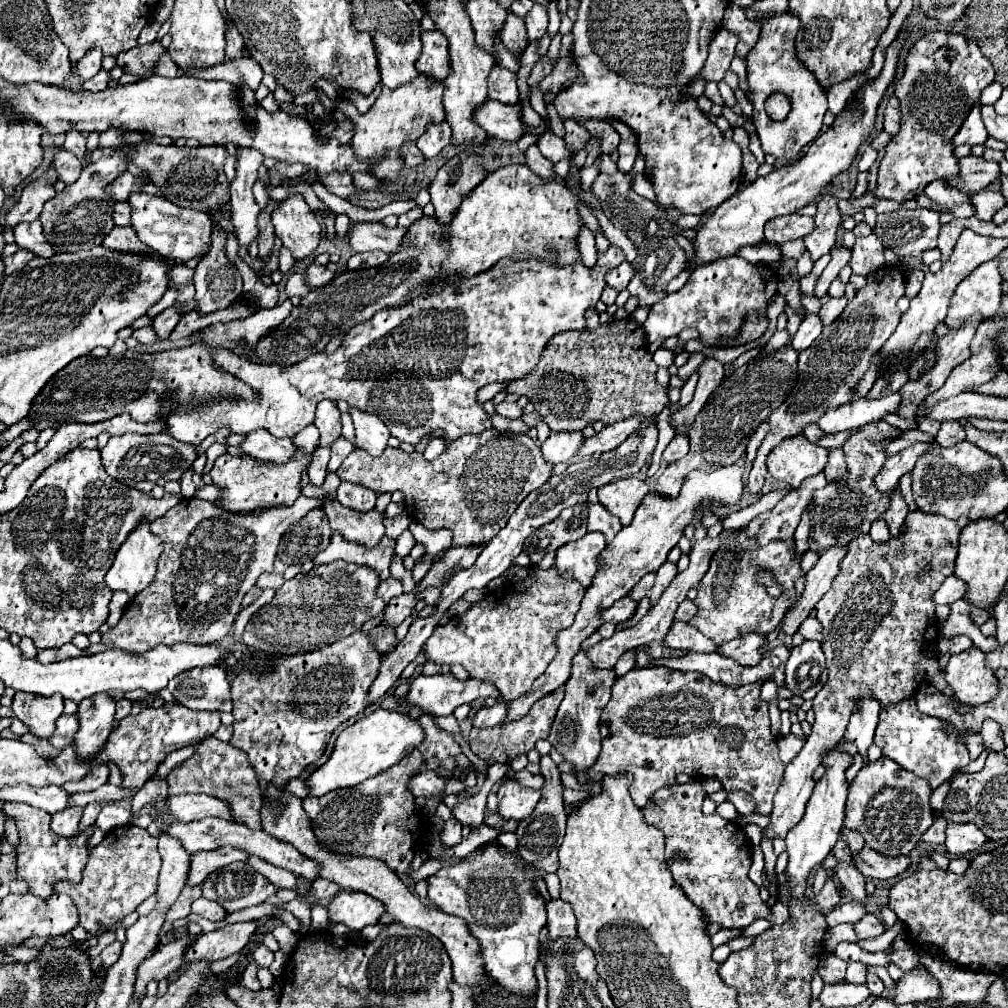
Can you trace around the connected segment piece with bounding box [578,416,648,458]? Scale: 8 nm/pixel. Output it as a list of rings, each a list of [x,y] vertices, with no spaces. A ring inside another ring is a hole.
[[[634,416],[634,418],[628,418],[628,420],[622,420],[622,422],[616,422],[616,424],[602,428],[600,432],[596,432],[594,436],[590,436],[582,442],[582,450],[578,450],[578,456],[588,458],[594,452],[602,454],[602,452],[618,448],[632,432],[638,430],[638,426],[642,422],[648,422],[648,418],[646,416]]]

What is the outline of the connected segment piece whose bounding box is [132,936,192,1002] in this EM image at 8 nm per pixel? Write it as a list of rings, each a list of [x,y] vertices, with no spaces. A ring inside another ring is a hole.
[[[184,936],[176,942],[170,942],[170,944],[164,944],[160,946],[152,956],[148,956],[140,968],[138,968],[138,974],[136,974],[136,984],[134,984],[134,996],[132,996],[132,1002],[140,1002],[140,998],[144,996],[142,992],[146,990],[146,984],[150,980],[164,980],[168,974],[172,974],[174,970],[178,970],[178,966],[184,962],[182,960],[182,954],[186,952],[186,946],[192,942],[190,936]]]

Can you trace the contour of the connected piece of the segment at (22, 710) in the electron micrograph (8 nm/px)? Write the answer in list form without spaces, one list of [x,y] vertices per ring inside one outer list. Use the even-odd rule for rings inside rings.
[[[16,692],[12,700],[14,716],[30,728],[30,734],[44,740],[48,740],[50,734],[54,734],[56,718],[62,714],[62,710],[64,710],[64,698],[60,694],[42,698],[38,694]]]

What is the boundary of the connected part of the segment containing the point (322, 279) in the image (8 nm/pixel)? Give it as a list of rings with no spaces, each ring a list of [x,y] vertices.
[[[310,262],[308,266],[306,266],[306,282],[312,286],[312,288],[320,288],[320,286],[324,286],[324,284],[328,284],[336,274],[332,272],[332,270],[328,270],[328,268],[324,268],[322,264],[318,264],[318,262]]]

